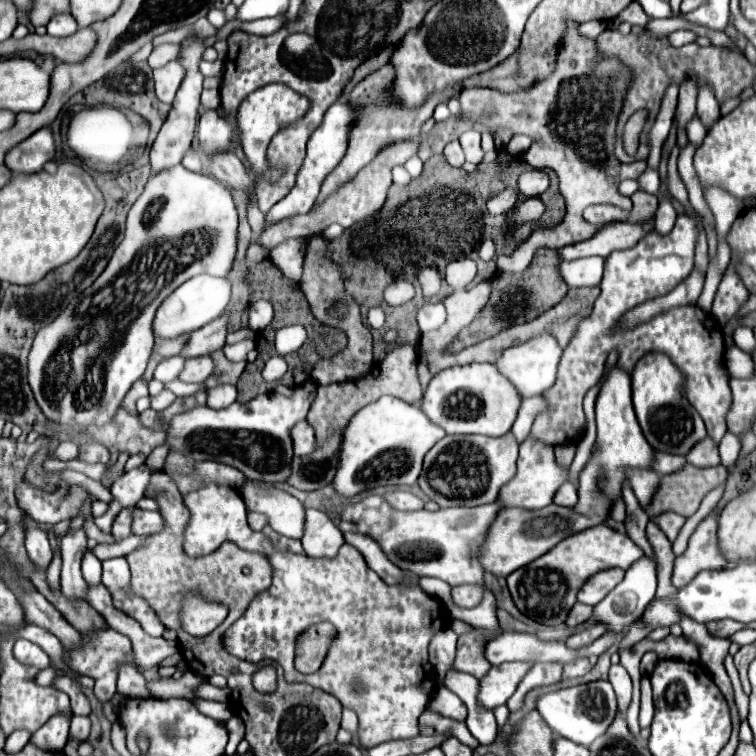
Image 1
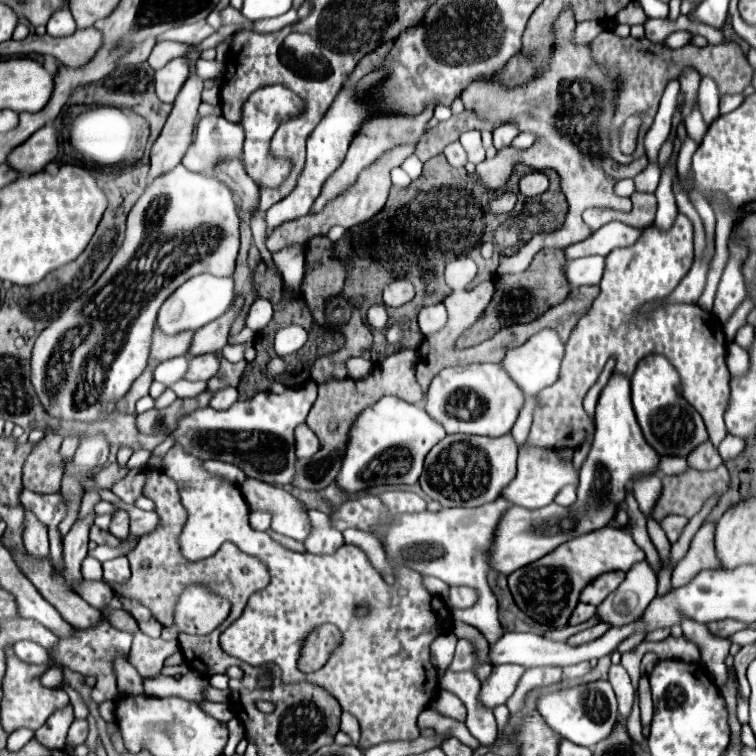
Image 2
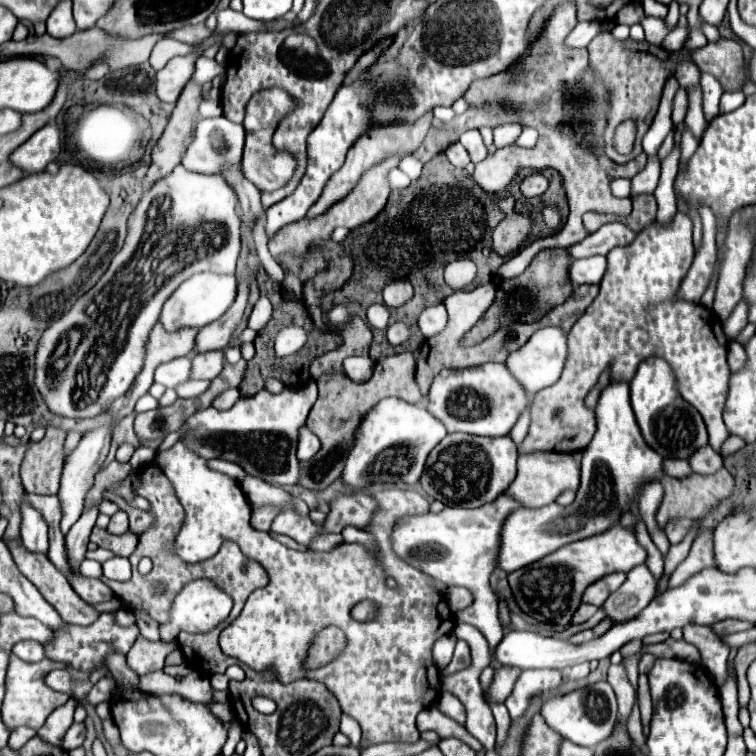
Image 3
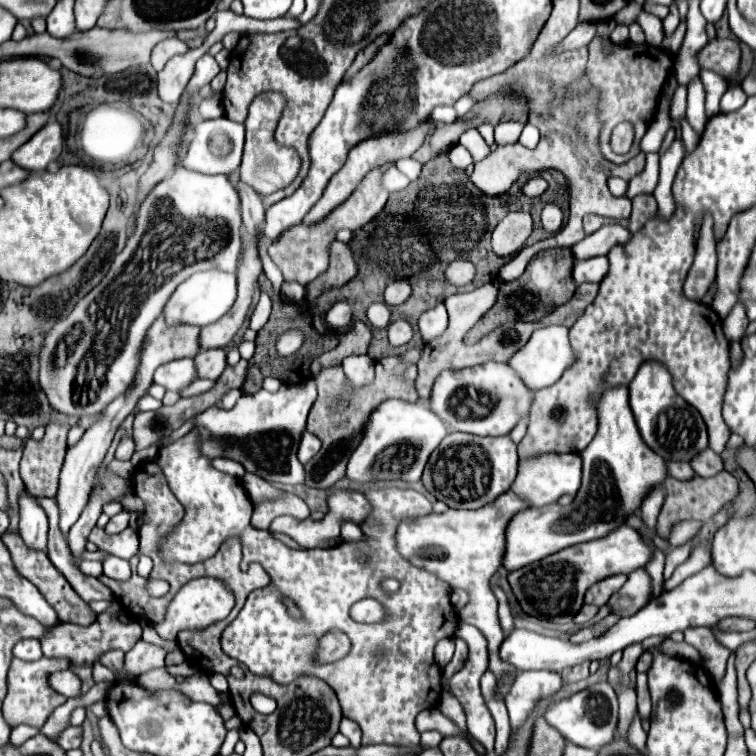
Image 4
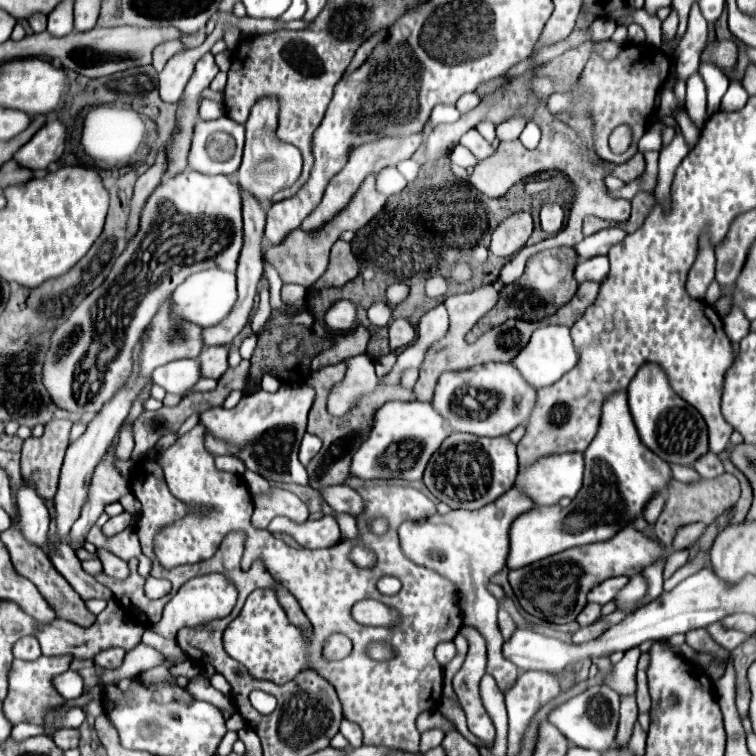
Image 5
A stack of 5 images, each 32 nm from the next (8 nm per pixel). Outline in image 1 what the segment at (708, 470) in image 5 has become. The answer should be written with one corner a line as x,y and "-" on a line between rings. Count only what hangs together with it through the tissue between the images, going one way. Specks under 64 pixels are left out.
704,438
700,444
692,448
692,452
688,452
686,460
696,468
714,468
720,464
718,446
712,442
712,438

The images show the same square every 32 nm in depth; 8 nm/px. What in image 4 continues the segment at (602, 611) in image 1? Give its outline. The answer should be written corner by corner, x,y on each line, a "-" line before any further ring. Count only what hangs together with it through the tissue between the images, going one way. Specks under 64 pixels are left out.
644,568
632,572
628,576
628,582
608,600
614,614
620,616
632,616
636,614
650,598
650,576

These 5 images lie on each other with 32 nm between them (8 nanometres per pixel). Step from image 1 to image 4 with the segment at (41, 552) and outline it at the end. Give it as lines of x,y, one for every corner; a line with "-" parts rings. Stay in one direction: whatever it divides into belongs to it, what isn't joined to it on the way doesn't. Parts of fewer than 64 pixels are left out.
22,490
18,498
20,506
20,536
30,548
46,550
46,536
48,536
48,516
44,516
44,508
40,508
38,498
32,496
28,490

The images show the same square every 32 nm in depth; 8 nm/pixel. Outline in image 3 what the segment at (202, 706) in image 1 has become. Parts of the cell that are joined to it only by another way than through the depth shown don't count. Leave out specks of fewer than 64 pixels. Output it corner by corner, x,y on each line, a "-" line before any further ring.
210,704
210,710
222,720
222,722
230,722
234,718
234,712
230,708
230,704

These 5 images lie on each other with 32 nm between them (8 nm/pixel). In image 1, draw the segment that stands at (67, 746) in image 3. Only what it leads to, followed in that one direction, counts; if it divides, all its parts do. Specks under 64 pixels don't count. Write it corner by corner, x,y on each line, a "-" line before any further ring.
74,716
70,726
70,738
76,742
84,742
90,732
90,718
88,716

